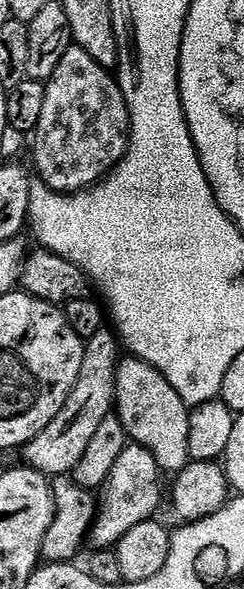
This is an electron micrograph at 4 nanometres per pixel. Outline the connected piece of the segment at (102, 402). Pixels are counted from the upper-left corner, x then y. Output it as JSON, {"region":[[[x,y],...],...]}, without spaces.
{"region":[[[102,328],[87,339],[83,368],[79,368],[79,380],[75,380],[75,388],[71,388],[63,408],[59,408],[59,416],[55,416],[55,420],[51,420],[43,432],[25,443],[24,465],[46,476],[69,476],[77,469],[79,460],[83,460],[83,452],[87,452],[95,432],[99,432],[99,424],[103,424],[103,420],[109,418],[115,410],[119,361],[117,346],[119,350],[119,339],[109,328]]]}

